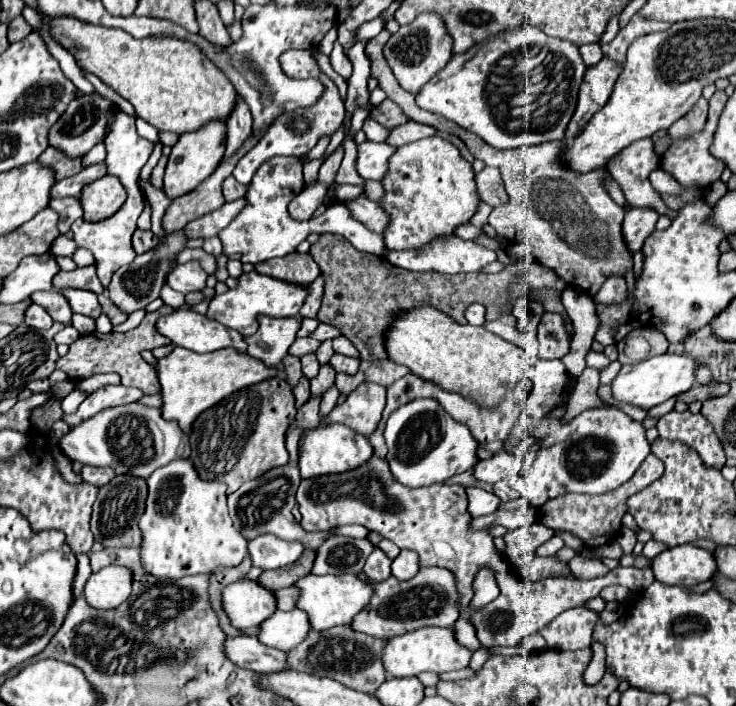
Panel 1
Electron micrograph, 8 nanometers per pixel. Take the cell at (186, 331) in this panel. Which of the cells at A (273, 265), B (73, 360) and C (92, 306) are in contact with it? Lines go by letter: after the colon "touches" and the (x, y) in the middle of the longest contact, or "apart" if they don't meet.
A: apart
B: touches (157, 329)
C: apart

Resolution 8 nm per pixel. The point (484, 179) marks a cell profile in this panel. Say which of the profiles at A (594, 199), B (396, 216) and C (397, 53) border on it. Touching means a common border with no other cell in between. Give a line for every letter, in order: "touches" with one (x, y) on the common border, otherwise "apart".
A: touches (502, 183)
B: touches (476, 188)
C: apart

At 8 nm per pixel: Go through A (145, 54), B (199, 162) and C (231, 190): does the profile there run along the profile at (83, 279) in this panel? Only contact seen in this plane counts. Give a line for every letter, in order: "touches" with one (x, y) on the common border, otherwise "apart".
A: apart
B: apart
C: apart

